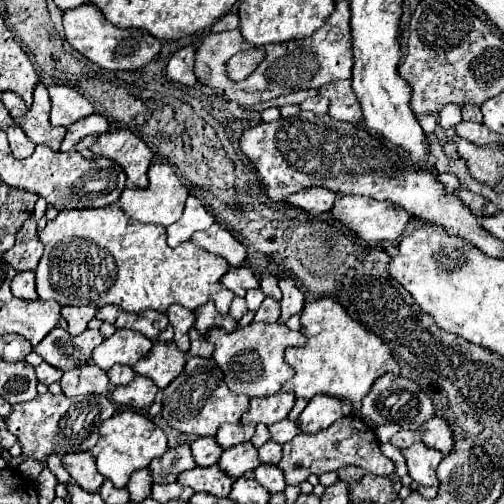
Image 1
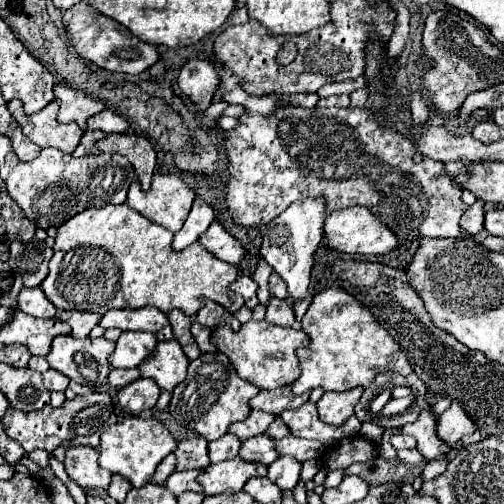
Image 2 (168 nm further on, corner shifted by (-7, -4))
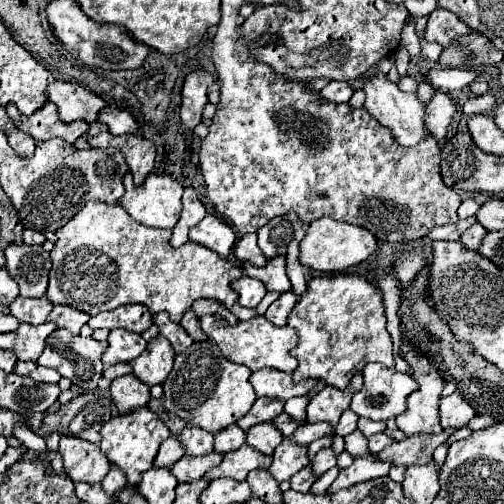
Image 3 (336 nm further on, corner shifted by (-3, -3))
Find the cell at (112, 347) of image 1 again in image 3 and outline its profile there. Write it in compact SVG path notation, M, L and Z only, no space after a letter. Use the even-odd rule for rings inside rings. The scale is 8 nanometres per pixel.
M113 329L109 333L109 339L107 341L109 341L109 347L103 353L105 367L133 361L147 347L147 341L139 333L131 333L127 329Z

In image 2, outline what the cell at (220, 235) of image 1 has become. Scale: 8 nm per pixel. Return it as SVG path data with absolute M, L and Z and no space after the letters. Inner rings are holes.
M217 220L211 222L205 234L201 234L199 242L217 258L223 258L223 262L229 264L239 264L245 256L245 250L239 240L235 240Z

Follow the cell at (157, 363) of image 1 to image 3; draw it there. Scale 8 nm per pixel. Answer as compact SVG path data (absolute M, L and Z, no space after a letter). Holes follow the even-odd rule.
M155 337L149 341L143 355L131 361L133 373L147 385L161 385L173 369L175 351L165 337Z

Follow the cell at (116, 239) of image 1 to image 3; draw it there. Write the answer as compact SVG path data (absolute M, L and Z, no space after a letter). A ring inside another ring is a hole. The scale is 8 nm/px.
M87 203L69 223L59 227L57 241L51 251L51 273L49 287L45 297L53 305L67 305L89 315L101 311L111 311L127 303L141 303L153 313L167 311L171 321L179 323L183 313L191 309L191 303L197 299L215 299L231 309L237 303L237 295L229 287L231 281L239 279L241 267L231 265L227 259L219 257L215 251L205 249L193 241L187 241L183 247L175 249L169 245L169 231L141 225L135 221L119 203Z

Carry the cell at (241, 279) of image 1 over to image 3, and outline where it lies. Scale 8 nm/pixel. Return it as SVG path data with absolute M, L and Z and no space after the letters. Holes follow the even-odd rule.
M243 275L241 279L233 281L231 289L239 295L239 305L243 305L243 307L257 307L267 293L265 285L249 275Z

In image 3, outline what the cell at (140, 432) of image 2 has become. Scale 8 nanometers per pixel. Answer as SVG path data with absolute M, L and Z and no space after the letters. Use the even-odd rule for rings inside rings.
M143 407L139 411L135 409L127 415L113 417L109 423L103 425L99 435L101 435L99 447L101 447L103 455L109 459L109 463L117 465L127 475L127 481L131 485L137 485L141 473L145 473L147 469L153 467L153 459L157 455L157 449L171 435L171 431L163 425L163 421L153 411Z

